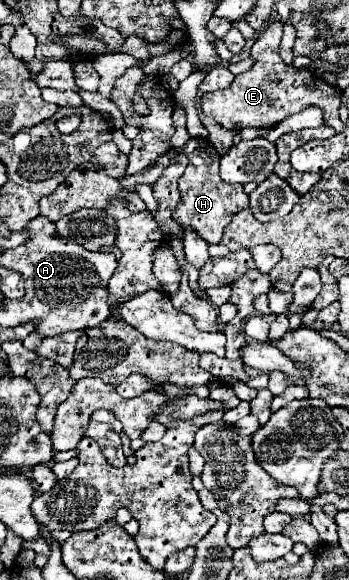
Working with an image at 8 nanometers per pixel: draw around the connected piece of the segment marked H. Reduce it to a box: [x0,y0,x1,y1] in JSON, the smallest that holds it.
[172,139,248,243]

